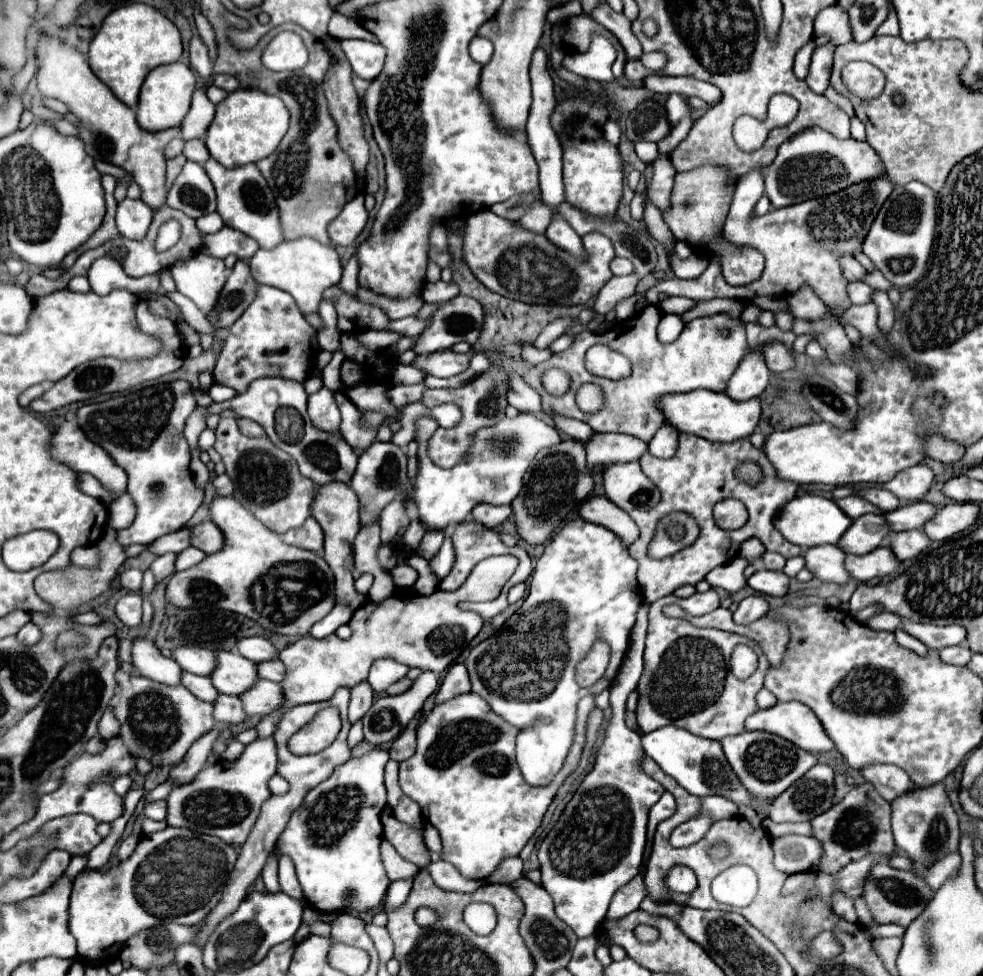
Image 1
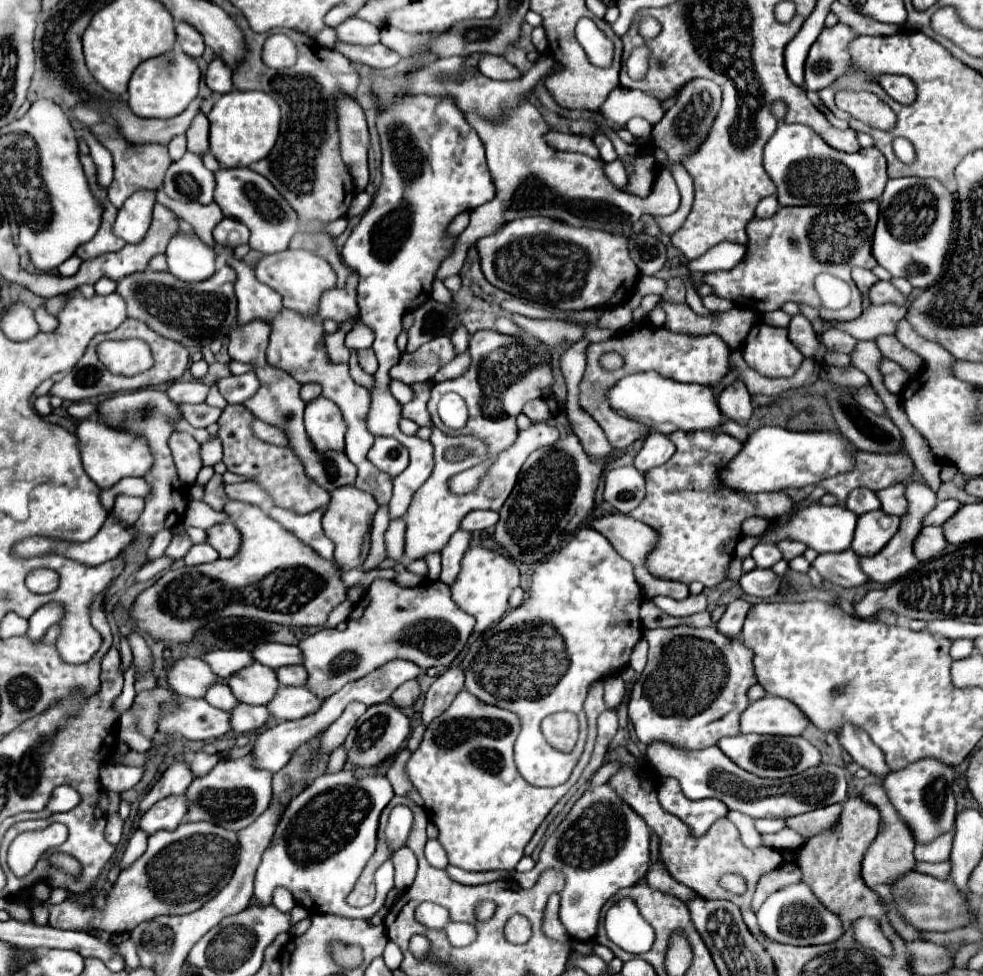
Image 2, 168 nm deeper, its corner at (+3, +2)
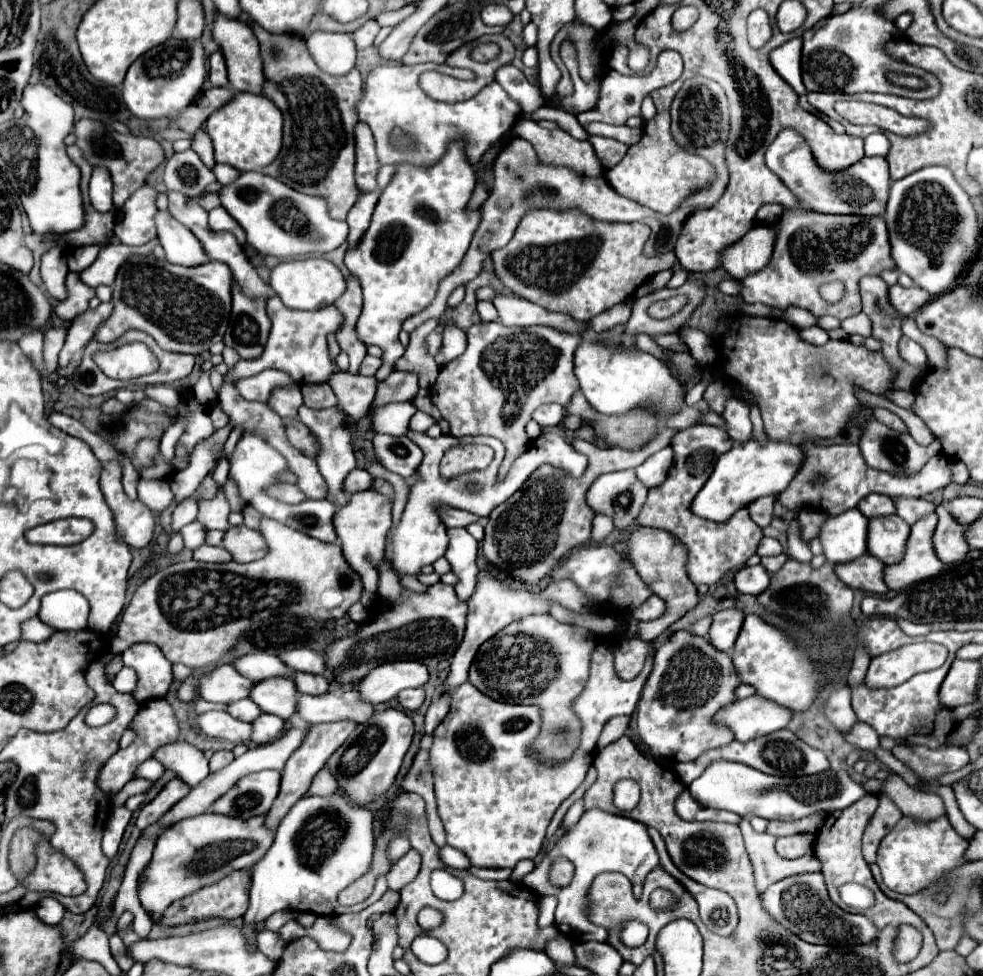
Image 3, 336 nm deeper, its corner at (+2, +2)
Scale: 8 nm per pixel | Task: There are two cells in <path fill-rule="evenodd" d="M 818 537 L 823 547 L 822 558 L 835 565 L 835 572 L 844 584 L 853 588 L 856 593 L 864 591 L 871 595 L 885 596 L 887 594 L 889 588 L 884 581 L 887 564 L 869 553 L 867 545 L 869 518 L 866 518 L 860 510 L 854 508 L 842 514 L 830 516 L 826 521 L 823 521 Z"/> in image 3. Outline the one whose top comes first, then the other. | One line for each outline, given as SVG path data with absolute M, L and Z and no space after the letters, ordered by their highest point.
M854 508L830 516L820 527L822 558L832 565L847 564L869 553L869 518Z
M868 553L853 562L835 565L835 572L856 593L864 591L871 595L885 596L889 591L884 581L886 565Z

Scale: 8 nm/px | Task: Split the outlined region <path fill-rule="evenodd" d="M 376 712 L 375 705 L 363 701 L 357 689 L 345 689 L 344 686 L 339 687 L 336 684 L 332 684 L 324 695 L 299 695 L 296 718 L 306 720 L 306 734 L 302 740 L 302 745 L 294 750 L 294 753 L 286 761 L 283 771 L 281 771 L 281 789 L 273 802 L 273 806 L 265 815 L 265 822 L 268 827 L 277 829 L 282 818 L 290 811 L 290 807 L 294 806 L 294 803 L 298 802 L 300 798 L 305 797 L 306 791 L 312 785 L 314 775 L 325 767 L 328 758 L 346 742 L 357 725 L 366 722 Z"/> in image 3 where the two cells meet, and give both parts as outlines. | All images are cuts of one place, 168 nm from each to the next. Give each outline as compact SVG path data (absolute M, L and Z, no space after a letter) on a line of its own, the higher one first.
M332 684L324 695L299 695L296 718L306 720L306 726L340 721L352 721L359 725L376 712L375 705L363 701L357 689Z
M352 721L317 723L306 726L306 734L302 740L302 745L294 750L294 753L286 761L283 771L281 771L281 789L273 802L273 806L265 815L265 822L268 827L276 830L282 818L290 811L290 807L294 806L294 803L298 802L300 798L305 797L306 791L312 785L314 775L325 767L328 758L346 742L356 726L357 724Z

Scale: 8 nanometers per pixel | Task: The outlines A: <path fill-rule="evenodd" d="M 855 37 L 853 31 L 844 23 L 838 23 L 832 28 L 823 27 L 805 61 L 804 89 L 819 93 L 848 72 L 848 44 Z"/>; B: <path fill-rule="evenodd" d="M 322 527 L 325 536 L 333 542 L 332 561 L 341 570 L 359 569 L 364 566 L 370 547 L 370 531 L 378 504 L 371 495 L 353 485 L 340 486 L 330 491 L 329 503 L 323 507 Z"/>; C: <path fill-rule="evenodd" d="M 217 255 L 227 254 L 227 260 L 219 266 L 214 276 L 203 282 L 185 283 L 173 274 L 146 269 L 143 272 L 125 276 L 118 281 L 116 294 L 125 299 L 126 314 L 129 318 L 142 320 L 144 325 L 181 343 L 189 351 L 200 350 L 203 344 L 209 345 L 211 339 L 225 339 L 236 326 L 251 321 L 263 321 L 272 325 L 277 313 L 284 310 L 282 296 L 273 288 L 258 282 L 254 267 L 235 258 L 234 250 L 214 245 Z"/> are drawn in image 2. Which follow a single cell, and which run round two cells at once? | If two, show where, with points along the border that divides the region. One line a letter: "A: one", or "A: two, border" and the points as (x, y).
A: one
B: one
C: two, border (223, 263), (229, 265), (236, 273), (234, 293), (237, 300), (235, 323), (237, 325)

